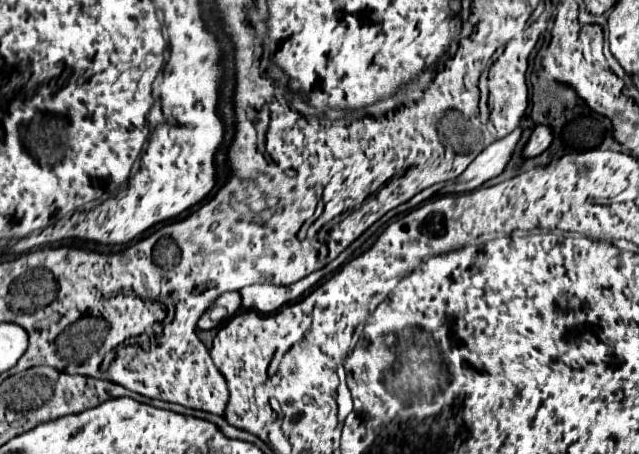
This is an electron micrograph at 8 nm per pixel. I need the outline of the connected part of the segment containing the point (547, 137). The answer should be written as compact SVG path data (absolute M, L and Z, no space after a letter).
M536 126L522 150L524 158L534 158L538 154L542 154L552 142L552 130L548 126Z

